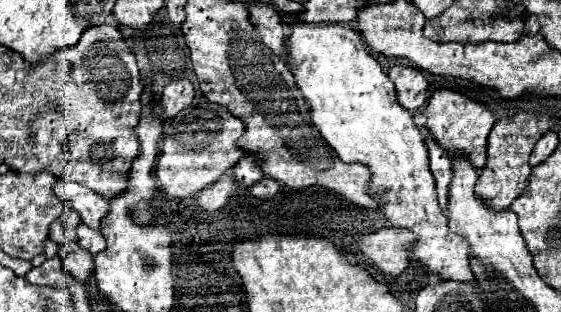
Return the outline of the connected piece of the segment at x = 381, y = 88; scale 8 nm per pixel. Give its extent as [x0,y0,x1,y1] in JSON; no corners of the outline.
[284,22,474,282]

